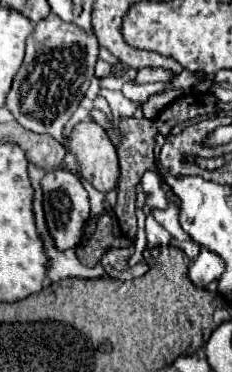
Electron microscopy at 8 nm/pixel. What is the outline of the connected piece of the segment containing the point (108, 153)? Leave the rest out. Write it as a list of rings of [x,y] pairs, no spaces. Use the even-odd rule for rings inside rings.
[[[93,120],[79,122],[71,136],[69,148],[77,158],[81,176],[101,192],[115,188],[119,178],[117,150],[111,144],[107,132]]]

